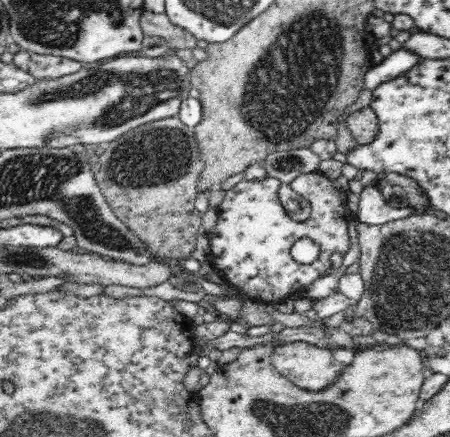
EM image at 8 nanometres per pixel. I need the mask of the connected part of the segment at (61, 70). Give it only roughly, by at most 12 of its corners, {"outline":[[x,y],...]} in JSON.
{"outline":[[31,53],[27,73],[60,78],[86,68],[60,56]]}

